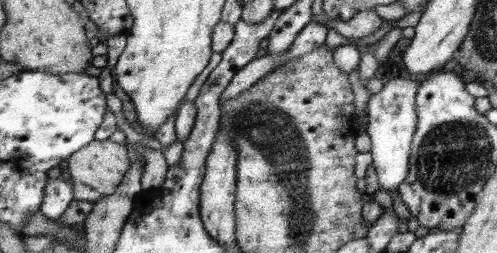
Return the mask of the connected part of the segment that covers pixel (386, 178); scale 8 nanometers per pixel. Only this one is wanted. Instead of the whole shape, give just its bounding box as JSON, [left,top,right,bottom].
[366,78,418,191]

